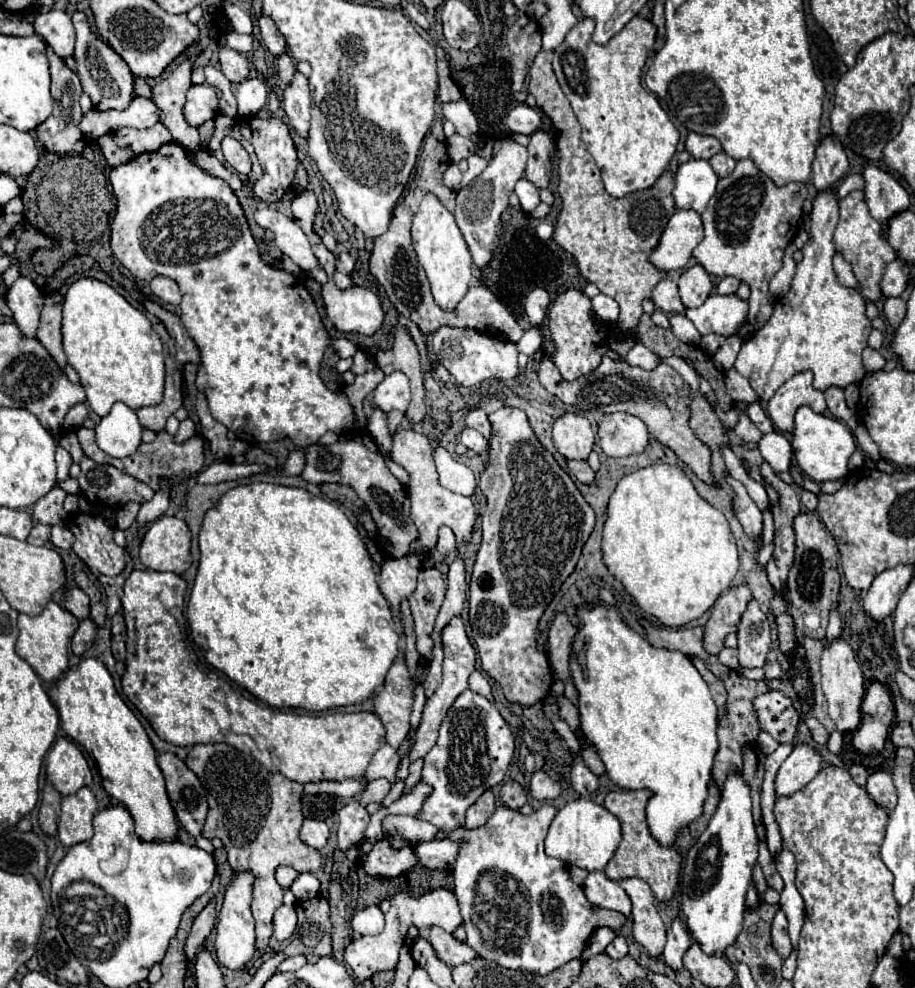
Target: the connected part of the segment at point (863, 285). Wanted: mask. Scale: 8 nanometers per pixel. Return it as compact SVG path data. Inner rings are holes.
M851 192L845 200L839 202L841 206L841 220L835 228L835 234L833 234L833 240L835 240L835 248L837 252L841 252L847 262L851 262L853 266L853 272L859 280L859 288L861 288L861 294L871 300L871 302L877 302L881 298L881 290L879 290L879 278L883 276L883 266L887 266L887 262L893 262L897 258L895 250L891 250L889 242L879 234L881 228L879 228L879 222L875 222L871 216L869 216L869 210L863 202L863 192Z

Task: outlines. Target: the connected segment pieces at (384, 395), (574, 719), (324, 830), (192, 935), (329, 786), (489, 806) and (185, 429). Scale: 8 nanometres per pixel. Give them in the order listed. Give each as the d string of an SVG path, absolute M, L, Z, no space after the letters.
M393 372L385 376L385 380L375 388L373 396L377 408L381 408L383 412L391 412L391 410L405 412L411 402L407 376L403 372Z
M559 698L557 704L561 706L561 710L559 710L561 718L563 718L571 728L579 728L579 712L577 712L577 708L575 708L567 698Z
M305 820L303 822L301 840L307 846L313 846L313 848L321 850L327 844L327 838L329 838L329 828L327 828L325 822L321 822L321 820Z
M211 900L195 918L193 928L189 932L189 938L185 942L185 956L187 962L191 962L199 950L199 946L207 940L207 936L211 934L211 928L215 926L215 900Z
M343 780L343 782L319 782L321 794L331 794L331 796L341 796L341 798L351 798L363 791L364 786L359 780Z
M485 790L483 794L481 794L481 798L467 810L467 822L465 822L465 828L469 828L469 830L473 830L473 828L479 828L479 826L483 826L489 818L491 818L491 814L495 812L495 796L493 796L493 792L491 790Z
M187 418L187 420L183 420L183 422L181 422L181 426L179 426L177 434L173 436L173 440L181 444L181 442L187 442L189 438L193 438L193 436L195 436L195 422Z

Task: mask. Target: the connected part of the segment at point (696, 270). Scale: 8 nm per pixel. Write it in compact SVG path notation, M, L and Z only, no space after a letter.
M701 264L691 266L679 278L679 296L681 296L683 306L687 308L701 306L707 300L711 288L713 288L711 278Z

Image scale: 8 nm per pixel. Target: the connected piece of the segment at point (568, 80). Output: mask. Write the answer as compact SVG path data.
M635 16L605 46L595 44L591 40L593 30L595 30L595 20L581 18L575 24L575 28L565 36L565 42L555 50L553 70L561 84L563 94L569 98L571 108L577 114L577 120L583 128L581 140L601 170L605 190L615 198L623 198L629 192L651 188L655 184L655 180L659 178L659 174L663 174L663 170L667 168L669 160L675 154L679 132L675 124L669 120L669 116L663 112L663 108L659 106L659 101L653 96L653 92L641 86L641 72L647 62L647 54L655 44L655 34L657 34L653 22Z

